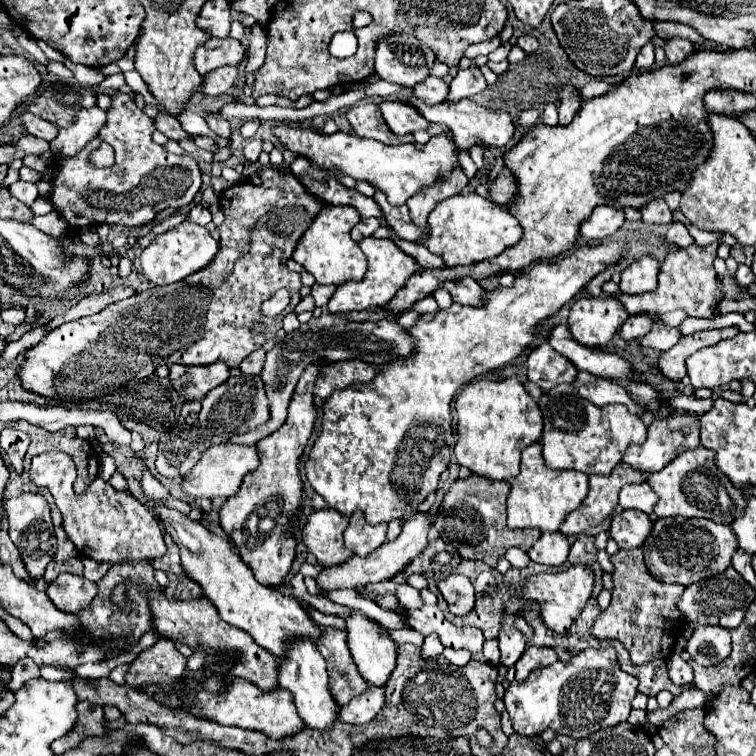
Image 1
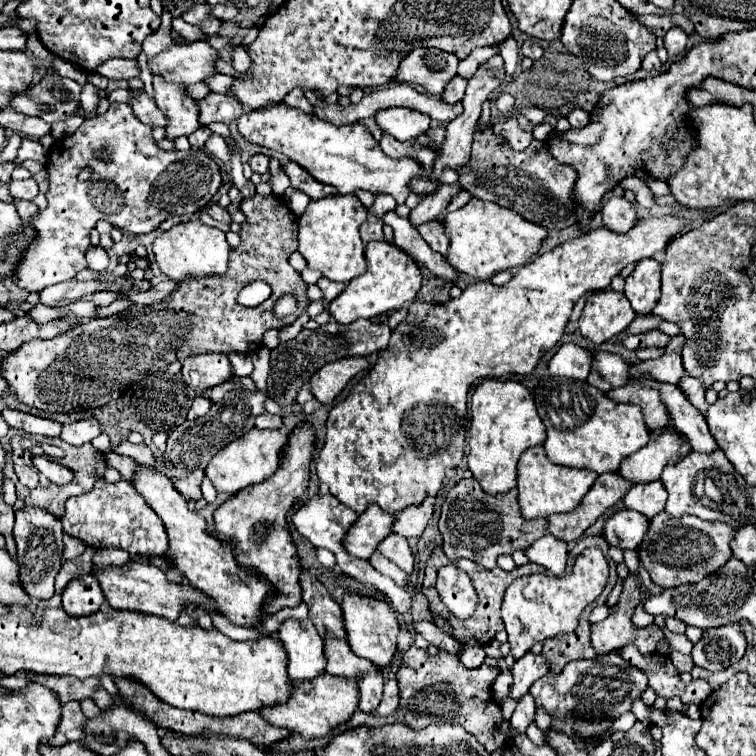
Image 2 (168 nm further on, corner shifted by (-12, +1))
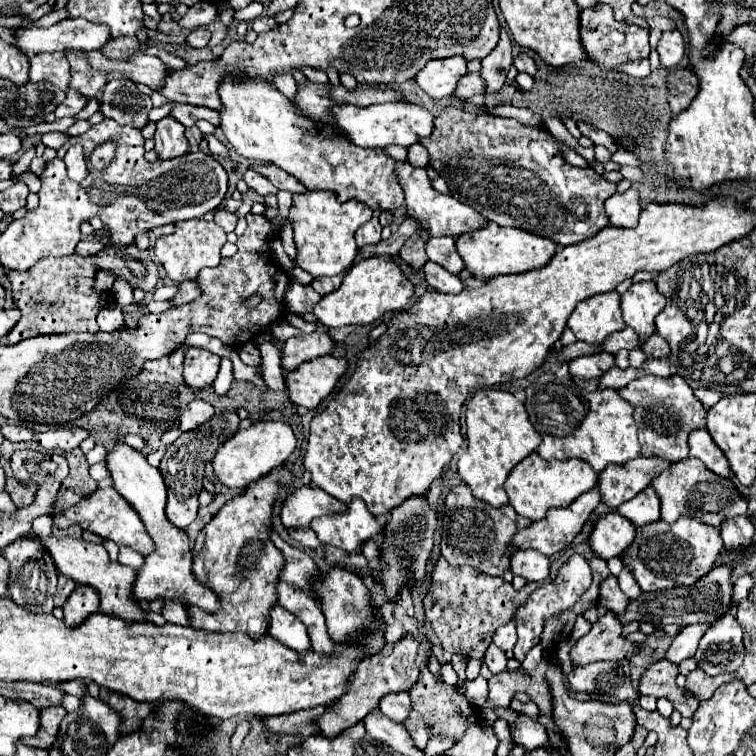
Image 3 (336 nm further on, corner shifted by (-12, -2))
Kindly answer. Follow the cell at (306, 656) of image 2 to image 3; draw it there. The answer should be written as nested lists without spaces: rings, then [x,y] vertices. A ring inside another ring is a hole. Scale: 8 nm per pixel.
[[[282,605],[272,607],[268,633],[280,643],[284,643],[286,647],[298,651],[300,655],[304,655],[310,647],[310,637],[308,637],[304,623],[296,615],[292,615],[288,609],[284,609]]]

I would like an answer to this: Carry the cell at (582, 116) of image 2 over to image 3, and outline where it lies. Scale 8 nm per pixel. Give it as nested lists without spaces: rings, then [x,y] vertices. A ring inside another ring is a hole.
[[[578,123],[578,129],[580,129],[580,133],[582,133],[582,135],[590,137],[596,145],[606,147],[610,153],[616,153],[616,151],[618,151],[618,143],[616,143],[608,133],[604,133],[604,131],[600,131],[600,129],[596,129],[596,127],[592,127],[592,125],[588,125],[588,123]]]

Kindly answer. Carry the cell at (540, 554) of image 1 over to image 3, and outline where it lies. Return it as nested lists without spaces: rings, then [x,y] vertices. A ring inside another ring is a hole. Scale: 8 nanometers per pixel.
[[[526,549],[512,555],[510,571],[518,577],[522,577],[526,583],[544,581],[550,571],[550,559],[544,557],[540,551]]]

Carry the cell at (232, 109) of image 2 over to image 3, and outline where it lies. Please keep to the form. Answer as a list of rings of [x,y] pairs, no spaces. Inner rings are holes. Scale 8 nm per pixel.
[[[174,105],[170,115],[174,119],[178,119],[178,123],[182,123],[184,127],[192,127],[198,119],[206,119],[210,121],[214,127],[220,125],[220,115],[218,111],[214,109],[208,109],[208,107],[192,107],[192,105]]]

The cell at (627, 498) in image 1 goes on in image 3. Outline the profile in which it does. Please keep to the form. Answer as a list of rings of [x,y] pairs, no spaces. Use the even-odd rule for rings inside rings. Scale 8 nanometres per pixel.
[[[648,485],[636,497],[622,503],[618,507],[618,513],[624,515],[626,519],[630,519],[636,527],[642,527],[652,521],[660,521],[660,499],[654,493],[654,489]]]

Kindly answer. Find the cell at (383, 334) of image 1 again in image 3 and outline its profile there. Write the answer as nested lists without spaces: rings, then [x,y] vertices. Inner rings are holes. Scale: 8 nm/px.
[[[312,333],[312,335],[296,335],[284,341],[284,357],[282,367],[286,371],[294,371],[300,363],[310,361],[314,357],[330,355],[336,343],[330,339],[330,335],[324,333]]]

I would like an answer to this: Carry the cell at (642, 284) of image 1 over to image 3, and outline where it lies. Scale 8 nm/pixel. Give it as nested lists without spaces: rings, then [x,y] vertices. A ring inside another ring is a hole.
[[[654,281],[634,283],[622,295],[622,315],[624,323],[636,331],[640,343],[644,343],[654,331],[654,317],[664,309],[666,299],[658,293]]]

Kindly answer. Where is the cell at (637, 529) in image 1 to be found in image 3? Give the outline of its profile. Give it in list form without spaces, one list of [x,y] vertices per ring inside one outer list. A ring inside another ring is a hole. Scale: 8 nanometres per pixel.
[[[610,511],[596,521],[588,537],[588,545],[596,557],[612,559],[620,557],[630,547],[634,535],[636,527],[628,523],[628,519],[624,519],[618,511]]]

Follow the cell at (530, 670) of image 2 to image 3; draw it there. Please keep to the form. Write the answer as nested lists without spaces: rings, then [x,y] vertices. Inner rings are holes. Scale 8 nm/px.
[[[502,671],[488,679],[488,703],[492,707],[508,707],[510,699],[518,691],[526,691],[530,677],[522,671]]]

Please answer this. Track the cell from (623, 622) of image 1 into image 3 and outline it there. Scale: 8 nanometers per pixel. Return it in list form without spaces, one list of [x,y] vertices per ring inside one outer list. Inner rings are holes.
[[[612,611],[600,617],[592,629],[582,635],[570,649],[572,665],[588,665],[596,661],[620,661],[624,657],[632,659],[638,643],[630,643],[622,637],[622,623]]]

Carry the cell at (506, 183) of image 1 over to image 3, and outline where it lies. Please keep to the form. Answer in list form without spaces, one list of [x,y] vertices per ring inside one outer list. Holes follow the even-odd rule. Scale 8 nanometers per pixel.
[[[446,107],[434,119],[434,131],[430,137],[420,139],[430,155],[430,167],[438,171],[448,183],[452,197],[460,203],[470,205],[486,219],[498,225],[510,225],[530,231],[540,237],[548,237],[558,245],[574,245],[588,237],[594,237],[600,229],[608,227],[608,215],[604,211],[604,201],[616,193],[616,183],[606,181],[588,167],[574,167],[560,155],[556,139],[544,125],[522,125],[516,119],[494,117],[494,115],[474,115],[456,107]]]

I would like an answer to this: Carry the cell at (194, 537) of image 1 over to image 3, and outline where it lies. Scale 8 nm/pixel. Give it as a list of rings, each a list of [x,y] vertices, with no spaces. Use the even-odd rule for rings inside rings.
[[[118,441],[112,451],[108,451],[106,467],[114,481],[114,489],[134,507],[134,511],[142,519],[148,535],[154,541],[154,551],[144,557],[144,565],[136,571],[134,599],[154,601],[154,599],[162,597],[162,599],[176,599],[180,603],[192,603],[192,605],[202,607],[204,611],[220,609],[220,599],[208,587],[196,583],[196,579],[192,575],[192,553],[190,553],[186,533],[182,529],[176,529],[166,519],[166,513],[164,513],[166,485],[162,481],[160,471],[156,467],[152,467],[140,451],[128,447],[122,441]]]

